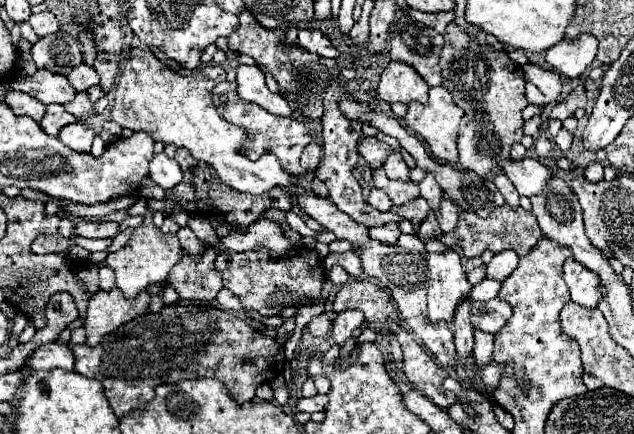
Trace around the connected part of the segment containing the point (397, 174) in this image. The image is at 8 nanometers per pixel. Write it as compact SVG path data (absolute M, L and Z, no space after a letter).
M393 151L393 153L387 157L387 161L383 163L383 169L385 169L385 173L387 173L389 179L411 181L411 179L409 179L409 167L405 165L405 161L403 161L403 157L401 157L399 151Z

